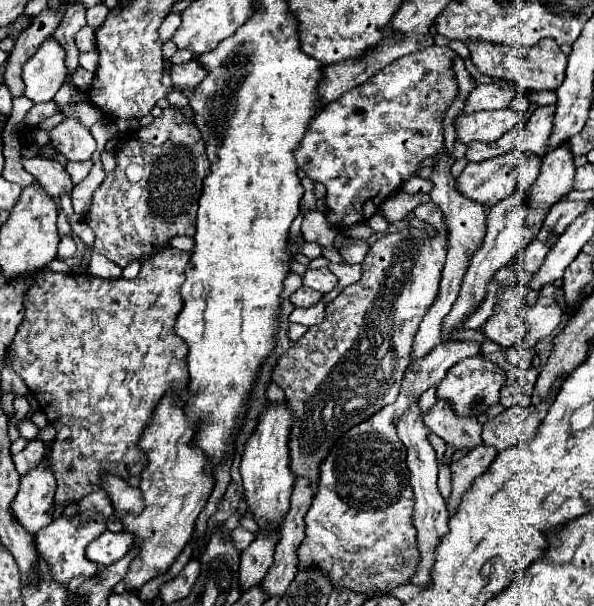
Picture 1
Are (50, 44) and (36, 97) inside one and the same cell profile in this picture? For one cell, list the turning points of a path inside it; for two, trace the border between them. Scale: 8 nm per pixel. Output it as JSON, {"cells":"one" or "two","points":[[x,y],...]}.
{"cells":"one","points":[[47,72]]}

